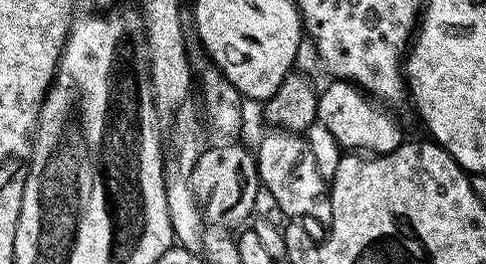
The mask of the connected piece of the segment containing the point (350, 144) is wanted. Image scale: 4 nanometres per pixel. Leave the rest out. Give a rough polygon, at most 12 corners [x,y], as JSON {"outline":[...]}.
{"outline":[[348,80],[319,92],[318,123],[355,154],[384,156],[405,136]]}

